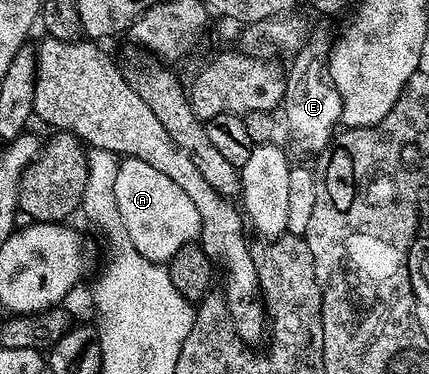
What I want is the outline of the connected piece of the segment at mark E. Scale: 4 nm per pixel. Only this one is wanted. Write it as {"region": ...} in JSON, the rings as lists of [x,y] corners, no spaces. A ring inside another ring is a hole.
{"region":[[[313,35],[304,47],[295,53],[296,61],[286,72],[284,81],[284,99],[282,113],[292,123],[292,140],[304,152],[320,152],[333,143],[334,133],[340,124],[342,102],[338,90],[332,87],[325,73],[312,60],[327,61],[330,51],[330,40],[324,36]]]}

